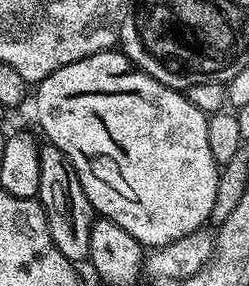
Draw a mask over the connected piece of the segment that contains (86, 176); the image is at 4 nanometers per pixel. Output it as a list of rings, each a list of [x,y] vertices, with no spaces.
[[[119,50],[98,52],[81,58],[69,66],[61,66],[61,70],[53,70],[53,74],[38,81],[36,88],[39,89],[36,92],[34,89],[33,92],[33,98],[35,94],[35,116],[39,119],[44,134],[47,135],[46,139],[53,146],[60,148],[69,158],[69,162],[75,167],[77,178],[89,198],[91,207],[102,219],[117,222],[117,226],[121,226],[121,230],[129,230],[129,234],[133,234],[133,238],[137,238],[139,244],[148,249],[156,248],[156,250],[162,250],[167,245],[177,242],[178,239],[198,233],[203,228],[202,224],[204,226],[208,223],[210,210],[212,210],[214,198],[217,196],[221,168],[213,158],[213,150],[209,150],[208,113],[197,110],[197,106],[193,106],[193,102],[189,102],[182,91],[167,88],[149,74],[139,71]]]

